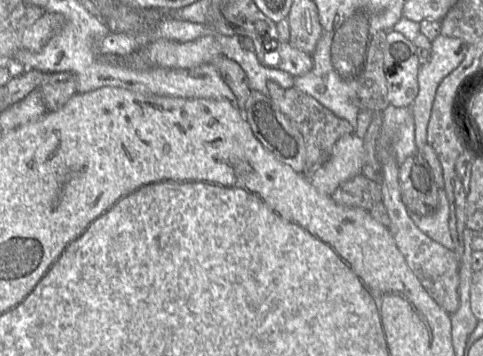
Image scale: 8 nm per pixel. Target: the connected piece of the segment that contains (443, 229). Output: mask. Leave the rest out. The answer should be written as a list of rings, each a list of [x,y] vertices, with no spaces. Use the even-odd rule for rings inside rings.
[[[438,188],[438,204],[434,214],[421,216],[408,212],[415,225],[432,240],[455,251],[455,243],[449,230],[449,203],[444,189]]]

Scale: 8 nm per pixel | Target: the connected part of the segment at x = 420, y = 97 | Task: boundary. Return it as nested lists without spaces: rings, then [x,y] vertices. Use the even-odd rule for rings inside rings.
[[[438,35],[431,42],[429,60],[418,70],[418,93],[411,104],[417,148],[427,144],[427,125],[435,92],[440,82],[463,60],[467,44],[453,37]]]

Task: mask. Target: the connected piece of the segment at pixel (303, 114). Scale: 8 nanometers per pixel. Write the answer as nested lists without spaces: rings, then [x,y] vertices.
[[[268,81],[267,89],[271,100],[301,132],[306,146],[305,166],[301,174],[311,176],[329,159],[334,144],[342,136],[354,133],[354,128],[347,120],[337,117],[315,98],[295,87],[285,89],[274,81]]]

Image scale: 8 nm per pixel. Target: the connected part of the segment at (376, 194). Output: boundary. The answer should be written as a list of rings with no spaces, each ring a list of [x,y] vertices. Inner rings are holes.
[[[362,174],[341,184],[330,197],[338,205],[366,211],[370,211],[382,198],[379,183]]]

